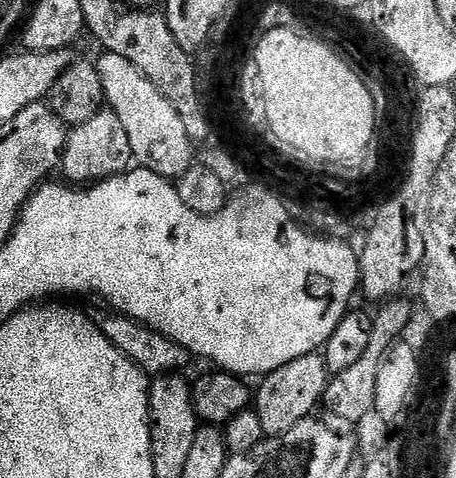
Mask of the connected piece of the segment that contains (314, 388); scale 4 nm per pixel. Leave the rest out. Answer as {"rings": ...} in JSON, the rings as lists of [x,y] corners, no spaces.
{"rings":[[[321,353],[300,356],[300,360],[292,360],[292,364],[284,364],[284,368],[276,368],[265,375],[256,386],[256,397],[252,406],[262,425],[263,435],[277,436],[287,434],[300,420],[311,417],[323,401],[323,394],[328,383],[328,371],[325,357]]]}

